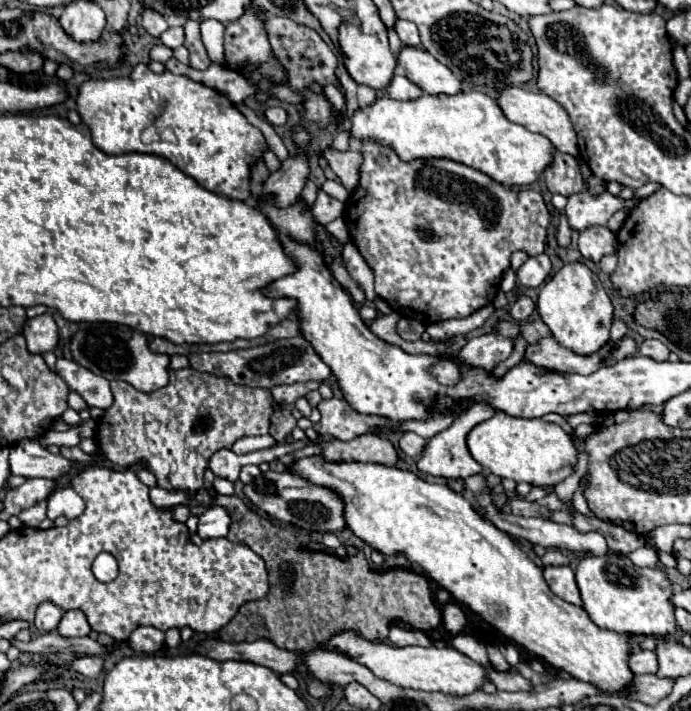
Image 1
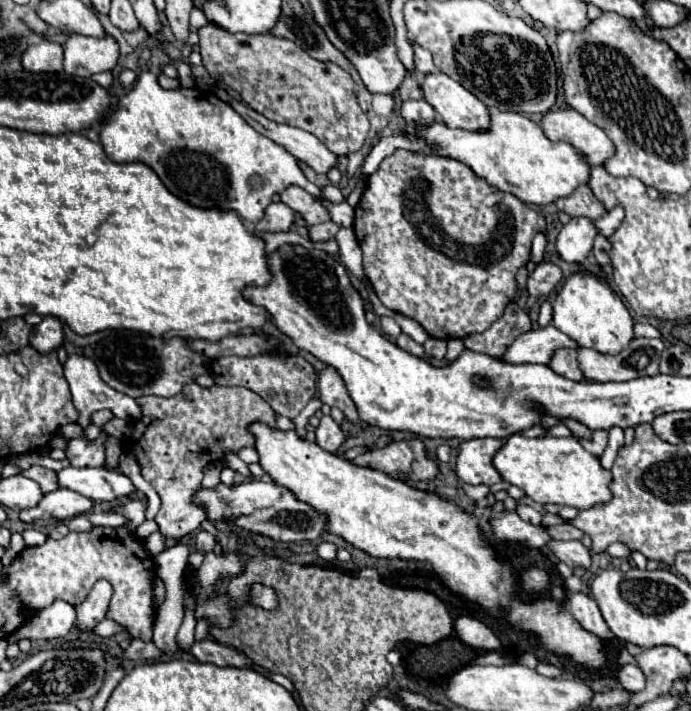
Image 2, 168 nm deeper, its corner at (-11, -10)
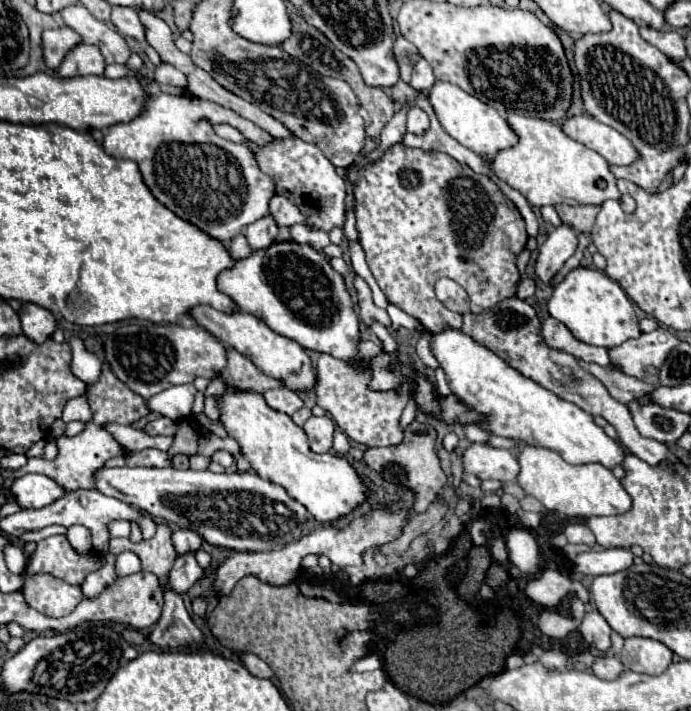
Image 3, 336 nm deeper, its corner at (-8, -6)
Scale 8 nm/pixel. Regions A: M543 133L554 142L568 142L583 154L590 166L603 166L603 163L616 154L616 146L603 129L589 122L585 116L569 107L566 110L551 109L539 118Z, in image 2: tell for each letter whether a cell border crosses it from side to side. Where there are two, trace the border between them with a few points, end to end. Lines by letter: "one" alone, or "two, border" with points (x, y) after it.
A: one

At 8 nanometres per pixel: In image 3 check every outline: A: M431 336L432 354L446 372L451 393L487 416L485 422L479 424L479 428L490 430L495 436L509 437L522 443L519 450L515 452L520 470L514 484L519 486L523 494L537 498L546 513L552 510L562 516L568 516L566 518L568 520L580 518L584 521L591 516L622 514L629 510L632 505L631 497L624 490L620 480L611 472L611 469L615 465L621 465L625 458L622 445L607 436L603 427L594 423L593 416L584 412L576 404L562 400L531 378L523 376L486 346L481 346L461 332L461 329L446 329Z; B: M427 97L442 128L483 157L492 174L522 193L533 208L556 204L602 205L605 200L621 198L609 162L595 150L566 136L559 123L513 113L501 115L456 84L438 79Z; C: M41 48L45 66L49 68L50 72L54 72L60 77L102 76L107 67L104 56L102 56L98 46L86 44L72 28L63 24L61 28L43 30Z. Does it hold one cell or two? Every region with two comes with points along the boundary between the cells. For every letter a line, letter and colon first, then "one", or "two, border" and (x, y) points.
A: two, border (522, 444), (529, 443), (549, 447), (557, 451), (570, 463), (599, 462), (610, 469)
B: two, border (505, 115), (516, 140), (512, 145), (500, 149), (491, 158), (484, 159)
C: two, border (81, 41), (76, 43), (65, 54), (55, 72)

